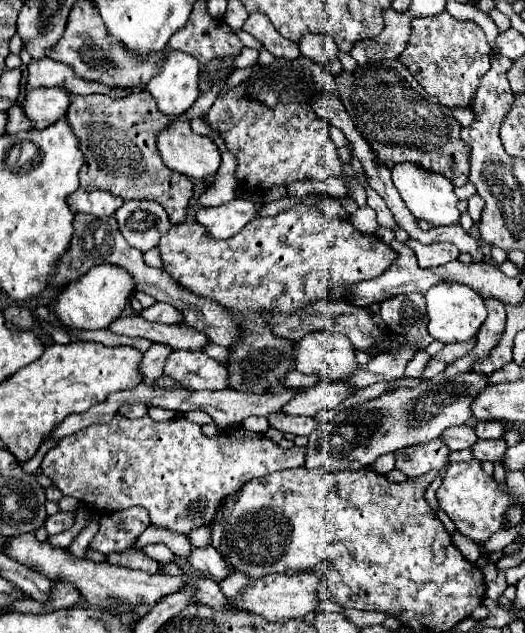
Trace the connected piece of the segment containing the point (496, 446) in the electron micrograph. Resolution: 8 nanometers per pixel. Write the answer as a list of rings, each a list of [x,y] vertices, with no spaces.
[[[479,439],[473,447],[471,453],[477,461],[503,461],[503,453],[505,453],[507,445],[503,439]]]

